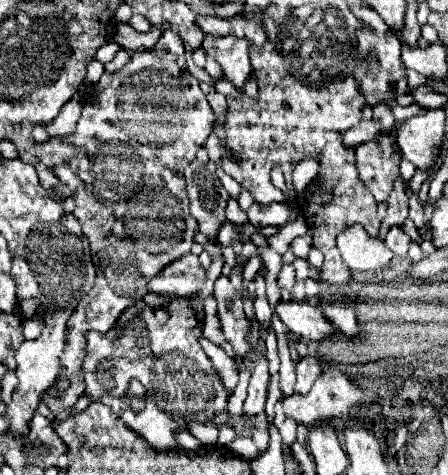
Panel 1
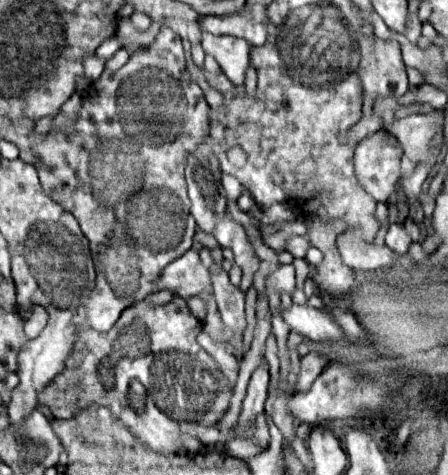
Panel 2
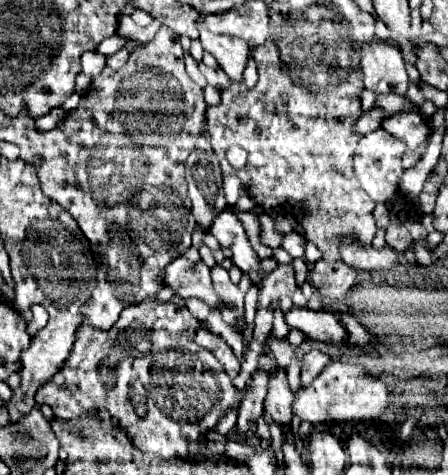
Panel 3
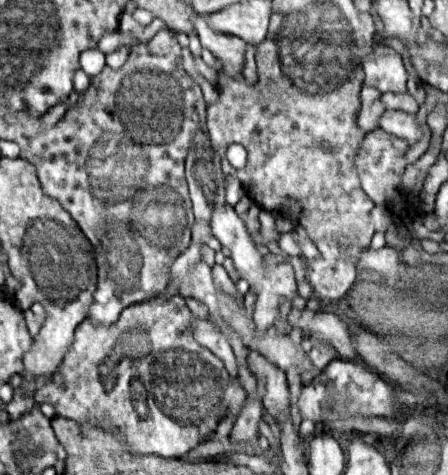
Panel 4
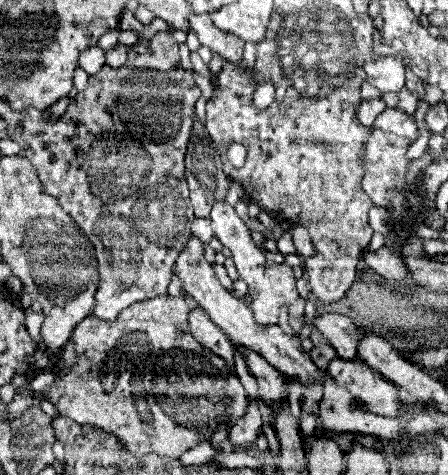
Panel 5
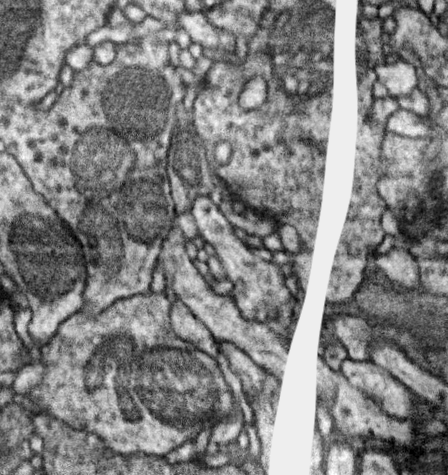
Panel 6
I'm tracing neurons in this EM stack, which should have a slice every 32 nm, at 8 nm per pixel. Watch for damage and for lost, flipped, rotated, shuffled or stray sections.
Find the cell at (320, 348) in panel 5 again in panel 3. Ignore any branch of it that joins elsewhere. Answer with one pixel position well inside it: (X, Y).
(316, 360)

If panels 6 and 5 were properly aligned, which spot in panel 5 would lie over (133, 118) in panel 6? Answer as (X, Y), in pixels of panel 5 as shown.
(147, 120)

